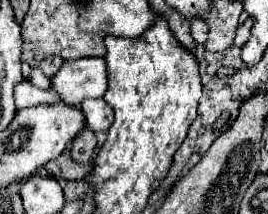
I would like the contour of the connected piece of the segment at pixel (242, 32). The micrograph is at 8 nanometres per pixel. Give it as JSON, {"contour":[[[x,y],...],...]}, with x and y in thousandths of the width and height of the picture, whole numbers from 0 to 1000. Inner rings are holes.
{"contour":[[[933,79],[918,93],[907,117],[892,117],[881,140],[881,164],[873,182],[873,210],[884,220],[903,220],[918,192],[925,192],[940,131],[940,89]]]}

